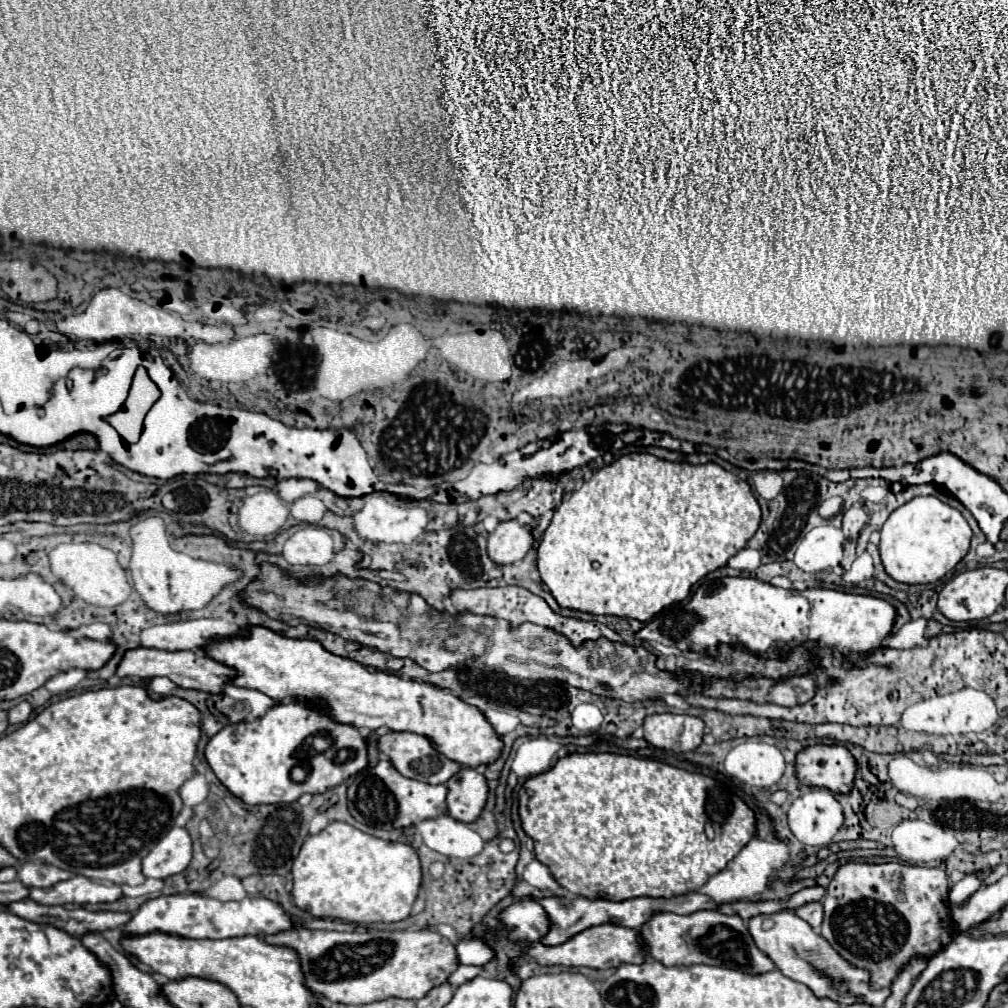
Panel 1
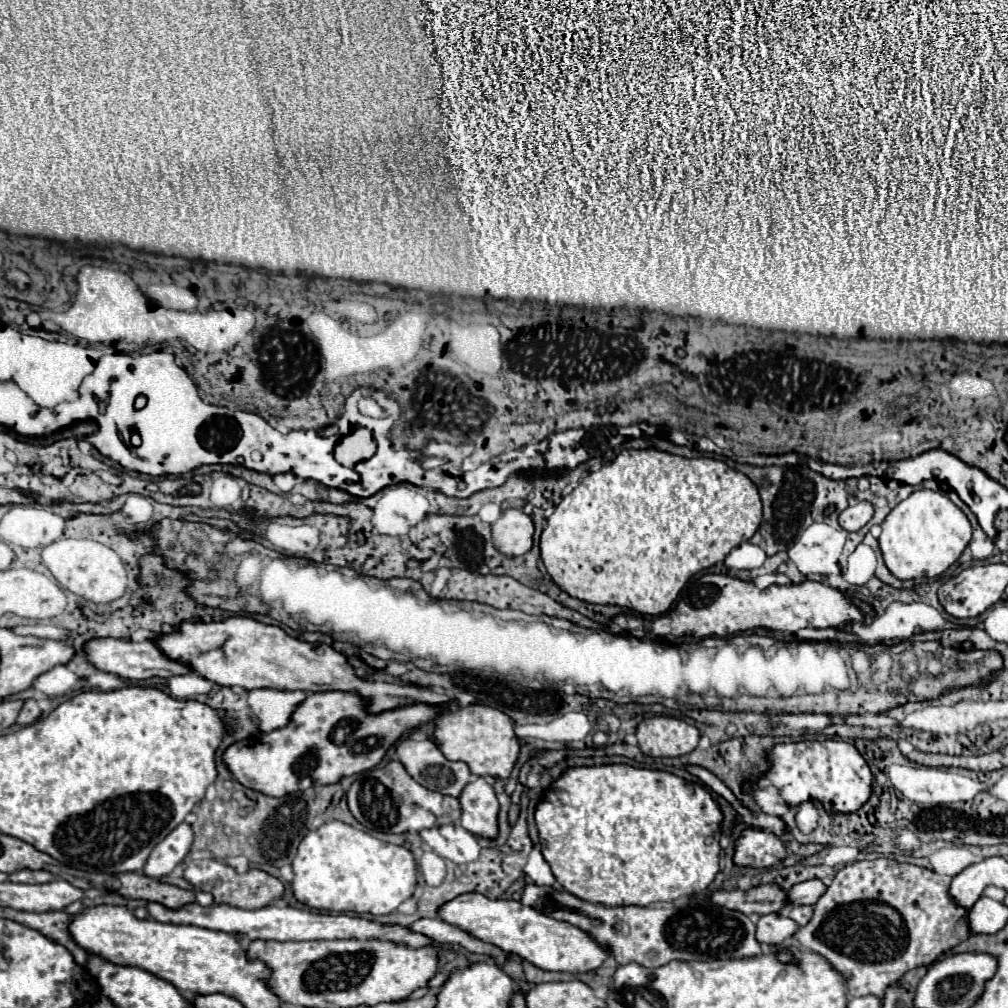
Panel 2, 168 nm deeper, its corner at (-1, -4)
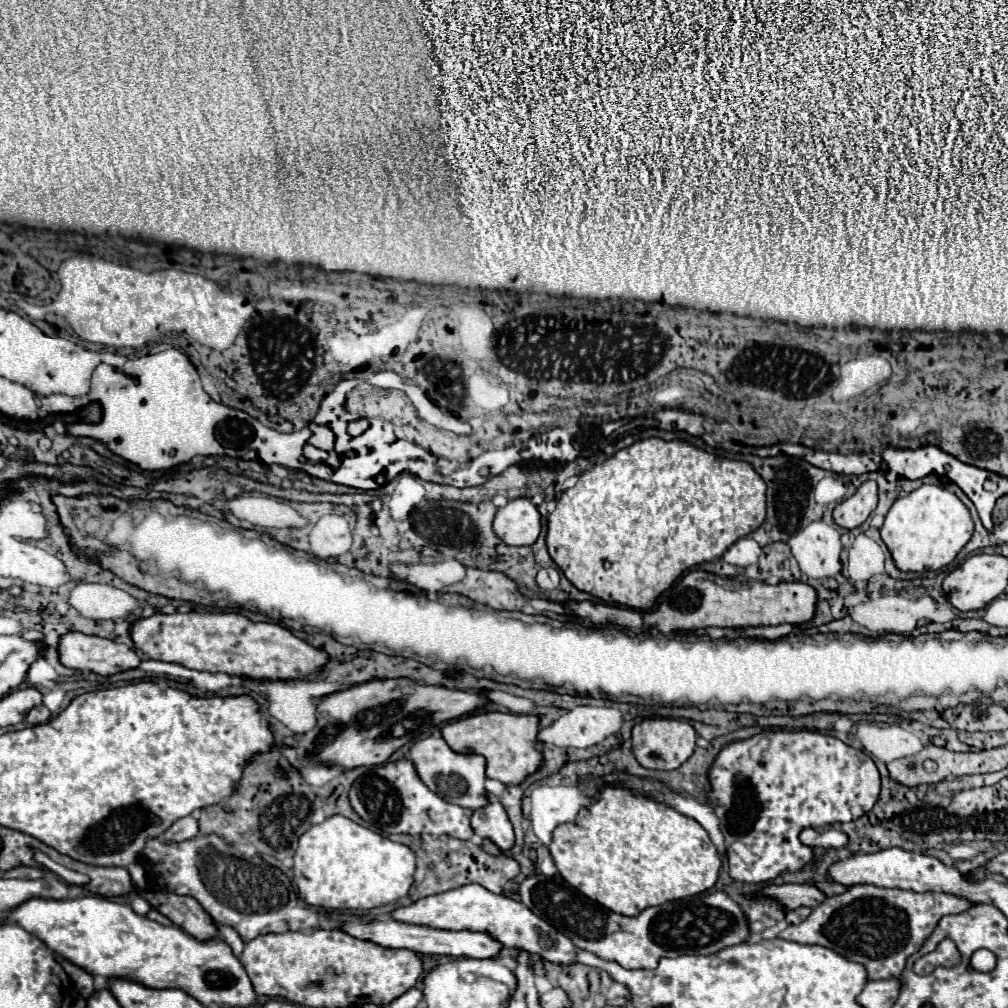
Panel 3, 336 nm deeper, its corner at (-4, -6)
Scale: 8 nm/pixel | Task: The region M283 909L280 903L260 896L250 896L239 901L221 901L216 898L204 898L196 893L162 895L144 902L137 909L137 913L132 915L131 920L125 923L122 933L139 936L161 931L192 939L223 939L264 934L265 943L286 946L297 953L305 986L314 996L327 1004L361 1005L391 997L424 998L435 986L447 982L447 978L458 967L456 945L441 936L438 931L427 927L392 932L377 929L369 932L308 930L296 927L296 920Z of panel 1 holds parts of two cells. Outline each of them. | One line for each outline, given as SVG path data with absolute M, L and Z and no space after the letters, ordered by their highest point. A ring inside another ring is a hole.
M196 893L162 895L147 900L125 923L122 933L139 936L161 931L192 939L223 939L240 936L260 936L292 930L296 920L283 910L280 903L260 896L250 896L239 901L221 901Z
M295 927L277 934L265 935L264 942L286 946L296 952L301 963L305 986L314 996L327 1004L361 1005L391 997L424 998L435 986L447 982L447 978L458 967L456 945L441 936L438 931L427 927L392 932L377 929L369 932L308 930Z

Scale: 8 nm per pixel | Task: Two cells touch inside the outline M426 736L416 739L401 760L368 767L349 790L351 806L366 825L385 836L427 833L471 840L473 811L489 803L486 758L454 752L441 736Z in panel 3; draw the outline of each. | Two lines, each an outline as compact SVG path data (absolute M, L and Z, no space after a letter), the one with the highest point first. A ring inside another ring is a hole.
M426 736L416 739L406 754L406 759L415 765L421 781L449 804L473 811L487 806L486 758L477 753L454 752L441 736Z
M406 757L397 762L368 767L365 774L353 782L348 794L355 813L366 825L385 836L427 833L439 838L447 835L451 838L471 840L474 834L470 824L473 810L449 804L437 796L421 781L415 765Z

